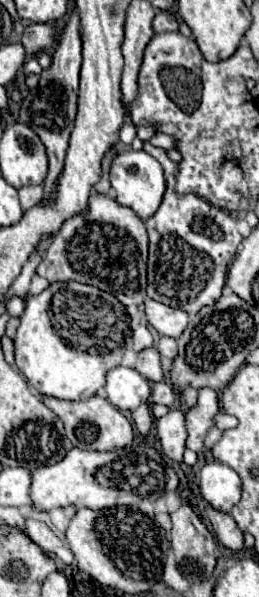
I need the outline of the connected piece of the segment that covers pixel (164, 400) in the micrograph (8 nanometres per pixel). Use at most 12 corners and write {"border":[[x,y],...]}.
{"border":[[167,382],[153,384],[151,402],[171,406],[175,392]]}

